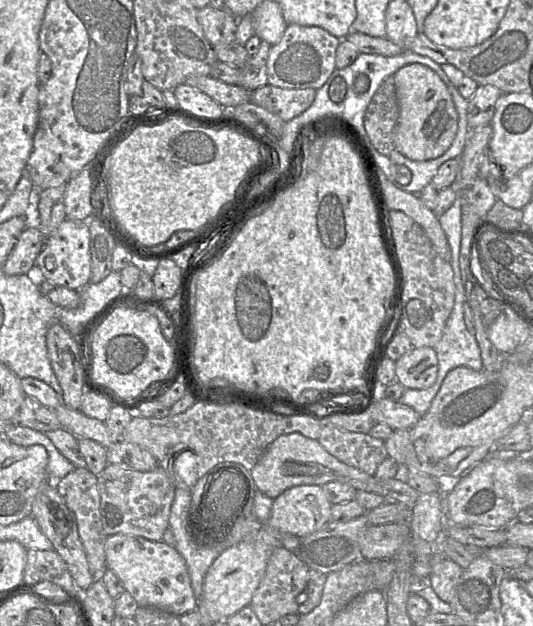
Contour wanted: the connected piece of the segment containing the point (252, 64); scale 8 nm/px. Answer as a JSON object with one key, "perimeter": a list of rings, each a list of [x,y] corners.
{"perimeter":[[[261,41],[259,50],[255,55],[249,56],[239,68],[239,86],[253,92],[268,84],[267,61],[272,45]]]}

